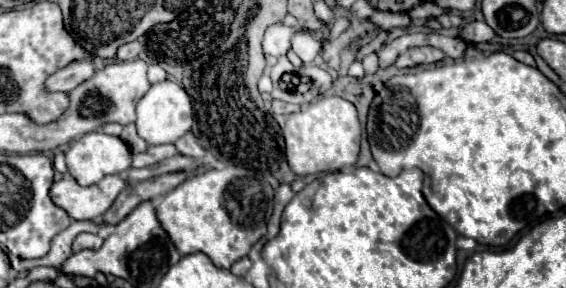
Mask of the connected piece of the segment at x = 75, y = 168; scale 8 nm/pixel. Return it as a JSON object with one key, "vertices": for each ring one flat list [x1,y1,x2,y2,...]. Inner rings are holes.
{"vertices":[[100,131,86,133,66,151,68,173,80,185,94,185,106,175,122,175,132,163,128,145,114,135]]}

